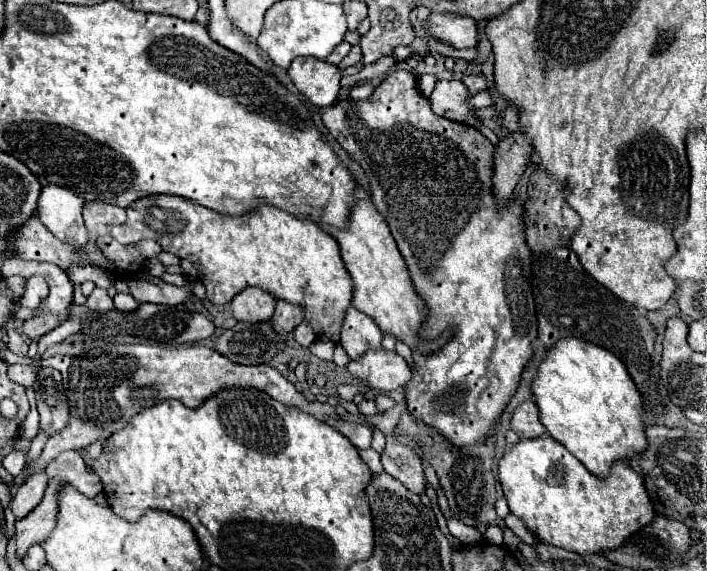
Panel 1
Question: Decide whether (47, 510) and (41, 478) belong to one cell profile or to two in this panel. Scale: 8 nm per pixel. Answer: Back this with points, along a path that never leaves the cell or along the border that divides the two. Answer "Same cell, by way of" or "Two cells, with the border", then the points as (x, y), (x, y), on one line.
Two cells, with the border (17, 520), (22, 520), (23, 518), (25, 518), (25, 516), (28, 516), (41, 503), (41, 500), (45, 495), (45, 490), (47, 489), (50, 479)

